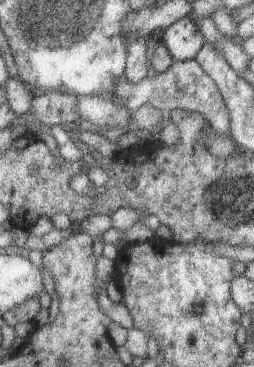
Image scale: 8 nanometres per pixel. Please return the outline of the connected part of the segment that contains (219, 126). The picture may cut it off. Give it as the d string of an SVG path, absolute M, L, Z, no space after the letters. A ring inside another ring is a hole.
M195 59L184 62L175 61L167 71L156 74L152 78L144 79L138 84L128 82L122 77L117 84L114 97L120 97L124 102L124 107L130 113L135 112L146 103L162 110L167 116L173 110L178 109L200 113L217 133L231 137L231 116L226 108L226 103L223 101L216 83L202 70Z

